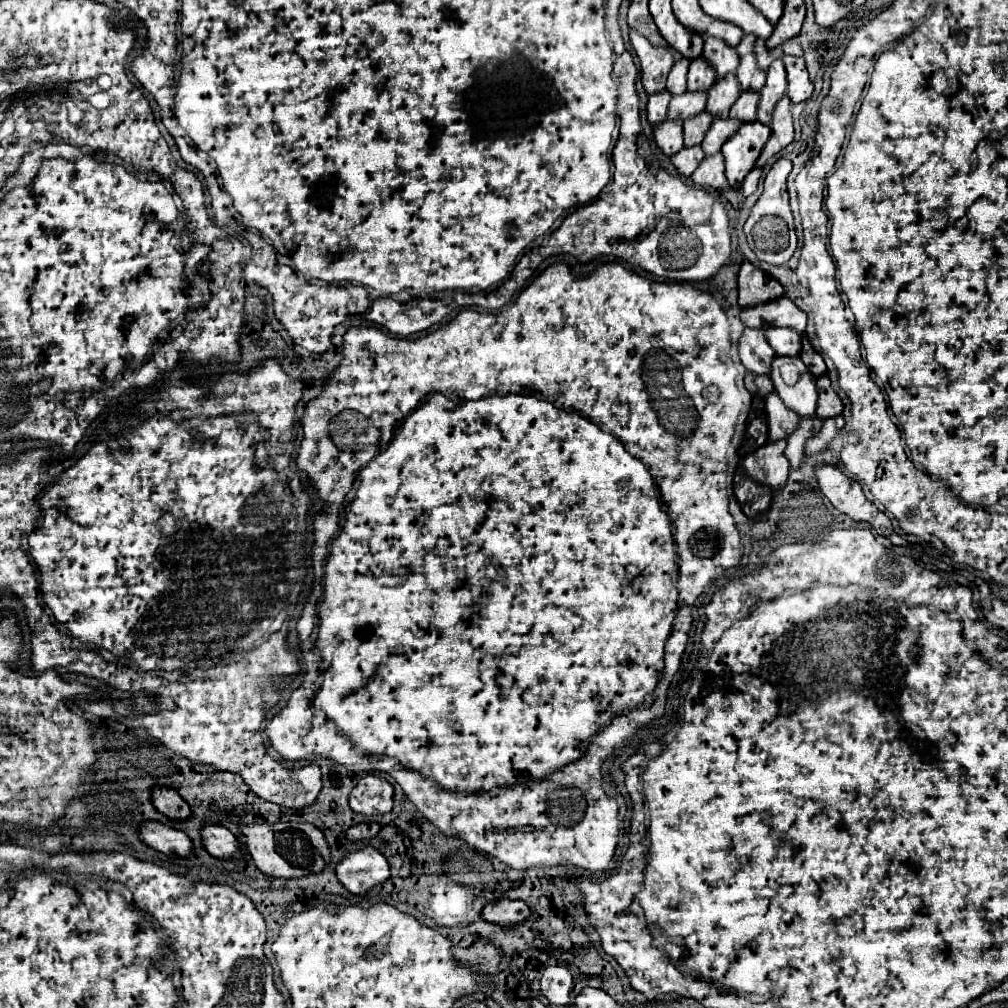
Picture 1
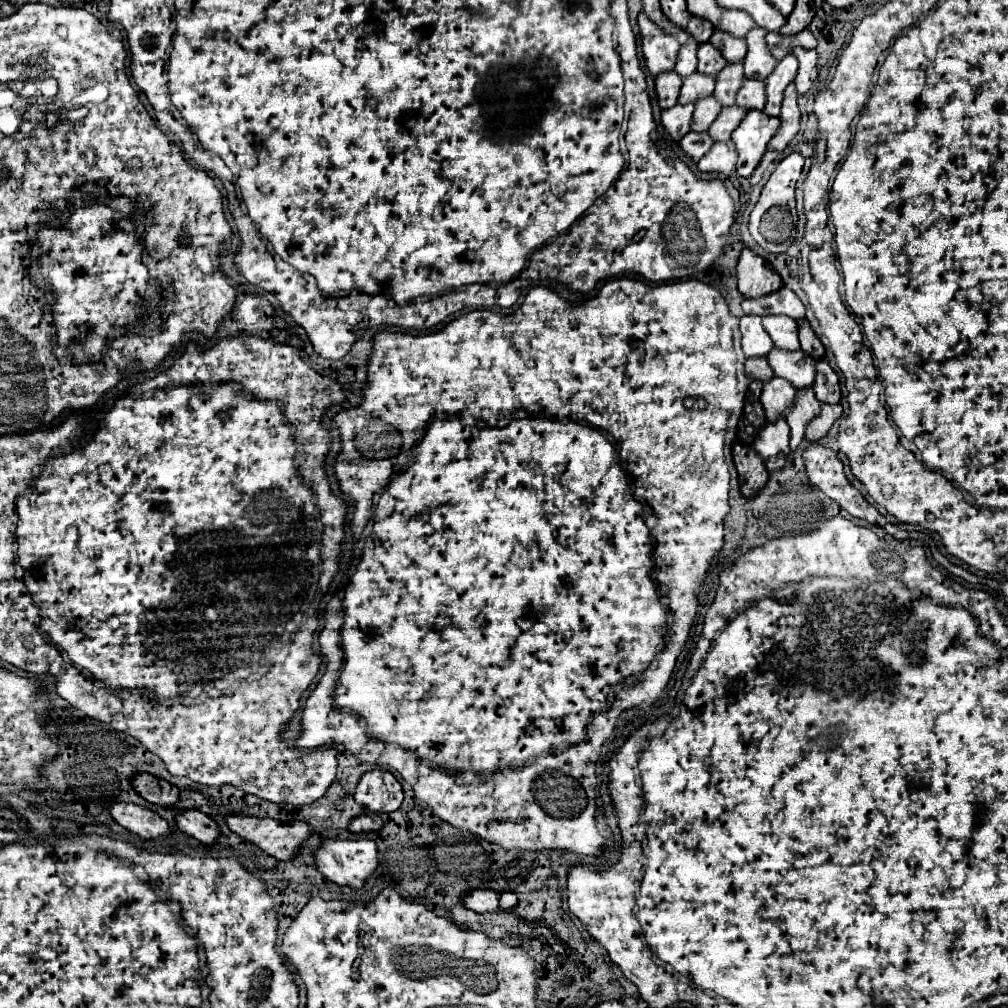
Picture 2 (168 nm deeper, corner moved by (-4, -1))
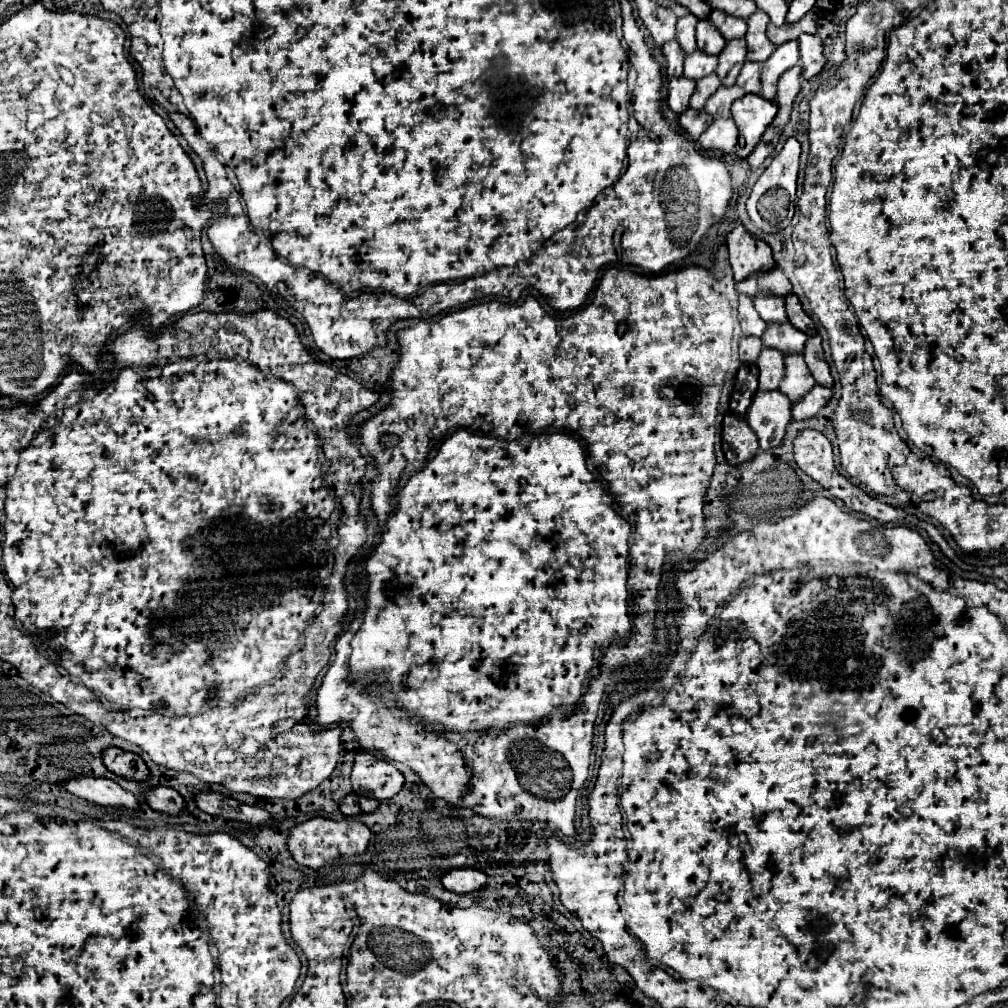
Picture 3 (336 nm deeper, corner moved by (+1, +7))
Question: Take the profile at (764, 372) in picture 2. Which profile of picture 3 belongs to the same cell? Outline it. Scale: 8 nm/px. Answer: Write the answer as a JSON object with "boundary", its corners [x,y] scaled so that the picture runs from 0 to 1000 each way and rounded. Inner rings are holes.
{"boundary":[[[738,333],[734,337],[734,359],[736,361],[748,361],[754,353],[756,337],[750,333]]]}

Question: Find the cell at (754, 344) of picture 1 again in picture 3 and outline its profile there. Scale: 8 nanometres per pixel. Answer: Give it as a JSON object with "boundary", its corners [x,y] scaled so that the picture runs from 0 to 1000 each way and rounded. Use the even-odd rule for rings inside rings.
{"boundary":[[[734,292],[734,306],[732,306],[732,313],[734,313],[734,323],[736,329],[740,333],[756,333],[756,329],[760,327],[758,317],[754,317],[754,312],[750,310],[746,296]]]}

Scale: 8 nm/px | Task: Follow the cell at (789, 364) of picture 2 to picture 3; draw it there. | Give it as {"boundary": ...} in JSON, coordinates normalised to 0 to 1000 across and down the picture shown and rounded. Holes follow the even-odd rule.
{"boundary":[[[762,321],[756,331],[756,339],[764,345],[776,347],[778,351],[786,351],[798,347],[800,331],[786,325],[786,321]]]}

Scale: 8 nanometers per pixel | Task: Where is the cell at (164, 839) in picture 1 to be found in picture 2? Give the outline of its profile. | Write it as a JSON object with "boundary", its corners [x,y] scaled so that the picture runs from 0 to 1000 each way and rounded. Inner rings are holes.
{"boundary":[[[112,798],[108,806],[114,812],[114,815],[118,815],[122,821],[144,833],[170,827],[168,817],[148,802],[136,798]]]}

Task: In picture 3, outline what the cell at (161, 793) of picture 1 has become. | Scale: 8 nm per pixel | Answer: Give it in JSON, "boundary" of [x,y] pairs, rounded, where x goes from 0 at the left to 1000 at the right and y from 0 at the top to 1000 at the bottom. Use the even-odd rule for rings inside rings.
{"boundary":[[[111,740],[111,742],[103,744],[101,754],[103,754],[103,758],[109,766],[113,766],[113,768],[125,772],[125,774],[141,776],[149,770],[143,754],[133,746],[123,746],[123,744]]]}

